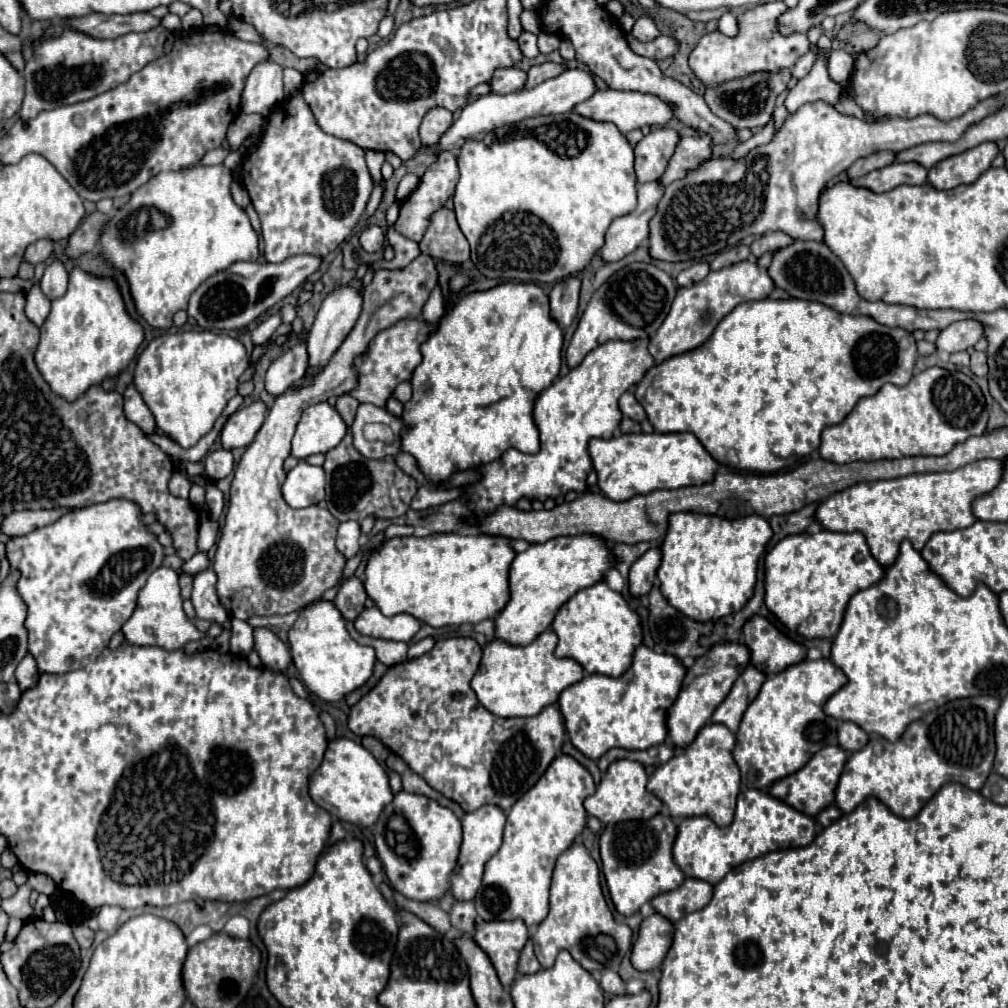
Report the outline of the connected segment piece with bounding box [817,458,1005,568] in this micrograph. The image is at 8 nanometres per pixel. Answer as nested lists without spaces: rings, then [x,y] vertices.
[[[977,460],[971,464],[965,464],[963,468],[957,468],[953,472],[937,472],[937,474],[911,474],[895,480],[875,480],[875,482],[861,482],[857,486],[845,488],[831,498],[827,498],[817,508],[817,520],[833,532],[861,532],[871,548],[871,554],[877,558],[877,562],[885,568],[893,566],[899,554],[899,546],[903,540],[911,540],[911,544],[917,550],[923,550],[927,540],[933,536],[933,532],[941,530],[959,530],[971,526],[977,518],[973,514],[973,500],[989,494],[1003,478],[1003,462],[1005,460]]]

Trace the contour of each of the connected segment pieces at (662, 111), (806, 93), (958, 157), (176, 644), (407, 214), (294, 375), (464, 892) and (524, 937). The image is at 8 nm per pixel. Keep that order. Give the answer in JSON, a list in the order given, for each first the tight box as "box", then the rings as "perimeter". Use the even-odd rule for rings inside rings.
[{"box":[573,88,673,134],"perimeter":[[[611,88],[605,90],[595,90],[593,98],[587,98],[585,102],[579,102],[573,112],[597,120],[597,122],[611,122],[615,124],[623,134],[635,130],[635,128],[643,128],[643,126],[665,126],[671,118],[673,118],[673,108],[669,104],[665,104],[663,100],[659,100],[657,96],[651,94],[643,94],[643,92],[617,92]]]},{"box":[785,52,839,114],"perimeter":[[[821,52],[809,76],[801,78],[797,86],[789,90],[785,98],[785,108],[789,114],[793,114],[793,110],[799,110],[803,104],[817,102],[817,100],[823,100],[829,104],[835,104],[839,100],[839,84],[829,78],[825,68],[825,58]]]},{"box":[927,142,999,190],"perimeter":[[[983,142],[967,152],[949,156],[929,170],[927,182],[937,190],[951,190],[961,184],[973,184],[985,170],[991,168],[993,158],[999,154],[995,142]]]},{"box":[121,566,201,650],"perimeter":[[[167,566],[157,568],[145,582],[145,586],[139,590],[137,608],[131,614],[131,618],[121,628],[125,634],[125,640],[129,644],[137,646],[161,646],[165,650],[177,650],[183,648],[191,640],[199,640],[201,632],[191,624],[191,620],[183,612],[183,600],[181,600],[181,588],[179,588],[179,574]]]},{"box":[395,152,459,242],"perimeter":[[[441,152],[437,162],[431,164],[425,170],[425,174],[421,176],[419,186],[405,200],[401,200],[401,210],[399,210],[399,218],[395,222],[395,230],[413,242],[419,242],[429,226],[429,218],[433,216],[433,212],[439,210],[447,200],[453,198],[457,180],[459,180],[459,168],[457,168],[455,152]]]},{"box":[265,342,309,396],"perimeter":[[[299,342],[287,352],[283,352],[267,370],[265,390],[273,396],[283,394],[287,388],[297,384],[301,376],[305,376],[307,360],[309,360],[309,354],[307,354],[305,342]]]},{"box":[451,804,505,900],"perimeter":[[[485,804],[479,810],[465,814],[461,854],[459,854],[457,868],[455,868],[453,876],[451,876],[451,890],[453,890],[457,900],[473,900],[475,898],[475,894],[477,894],[477,890],[481,886],[485,864],[501,848],[503,826],[505,826],[505,812],[499,806],[493,806],[493,804]]]},{"box":[473,922,529,990],"perimeter":[[[479,922],[473,940],[491,958],[501,984],[509,990],[513,978],[517,978],[519,954],[529,940],[529,930],[525,922]]]}]

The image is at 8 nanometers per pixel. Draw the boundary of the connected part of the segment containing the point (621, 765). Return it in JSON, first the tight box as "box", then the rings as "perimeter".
{"box":[585,760,661,824],"perimeter":[[[615,760],[607,768],[607,772],[601,776],[601,782],[597,786],[597,792],[585,800],[585,810],[591,816],[597,816],[603,824],[609,822],[623,822],[623,820],[647,820],[661,812],[661,800],[647,792],[647,772],[643,764],[635,760]]]}

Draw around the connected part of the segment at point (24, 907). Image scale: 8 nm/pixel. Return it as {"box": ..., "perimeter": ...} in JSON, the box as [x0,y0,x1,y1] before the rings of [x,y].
{"box":[1,884,31,920],"perimeter":[[[23,884],[19,886],[19,892],[11,898],[5,898],[1,908],[5,910],[5,914],[9,918],[19,918],[19,920],[27,920],[31,916],[31,906],[29,906],[29,894],[31,894],[31,886]]]}

